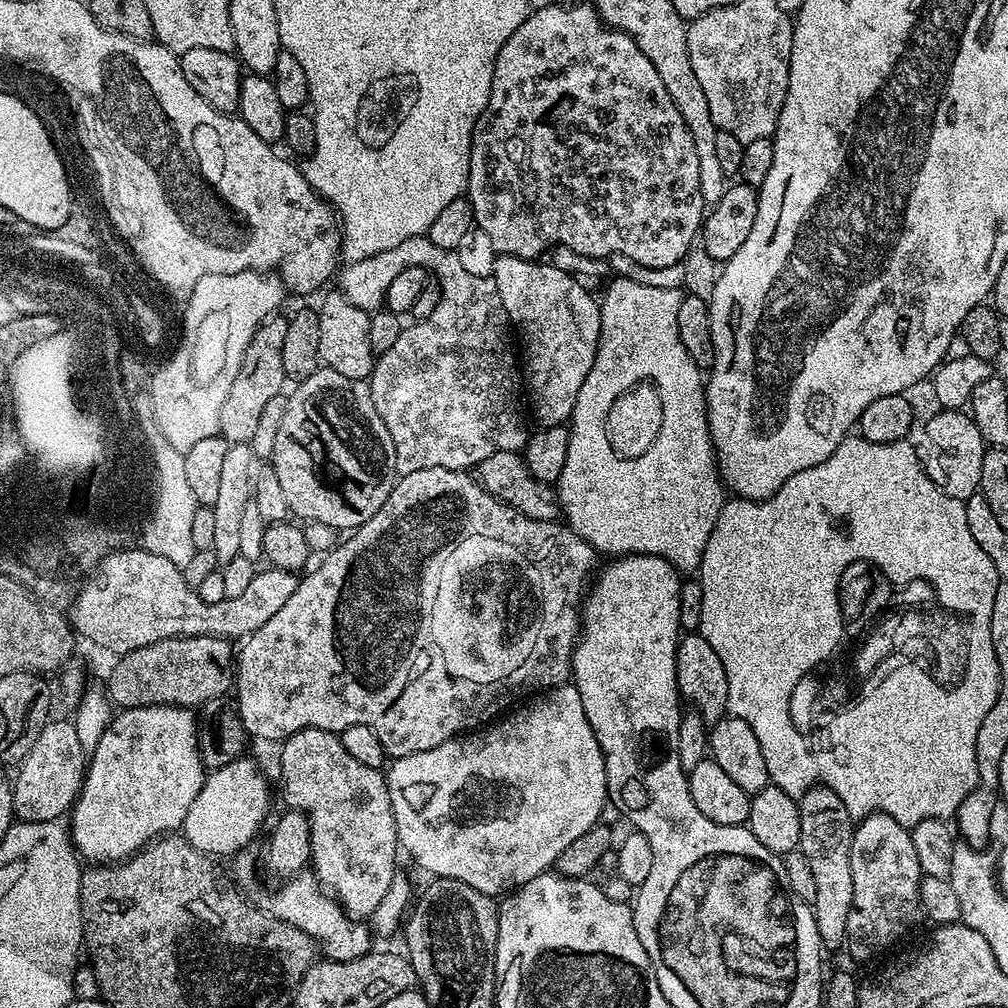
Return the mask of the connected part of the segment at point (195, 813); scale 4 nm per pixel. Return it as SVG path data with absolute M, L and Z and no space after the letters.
M241 758L230 762L230 766L211 769L184 819L184 839L210 857L232 858L237 852L245 851L268 816L268 780L260 773L259 766L248 759Z

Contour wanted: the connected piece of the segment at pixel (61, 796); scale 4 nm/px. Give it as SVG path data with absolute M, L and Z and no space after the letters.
M49 719L42 734L38 734L38 742L34 742L24 759L19 761L20 773L14 776L12 786L14 816L17 821L50 822L59 816L67 817L76 799L80 797L90 756L82 750L71 719L56 719Z

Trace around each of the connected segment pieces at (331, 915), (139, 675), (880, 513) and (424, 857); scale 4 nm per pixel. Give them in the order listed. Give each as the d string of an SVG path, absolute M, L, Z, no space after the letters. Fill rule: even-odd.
M305 870L299 872L296 876L287 877L283 881L281 888L276 888L268 897L262 901L262 907L265 912L268 912L274 918L278 918L282 922L286 922L290 926L294 926L298 930L302 930L302 934L306 934L311 940L318 942L318 948L327 959L330 960L353 960L359 956L369 955L373 951L374 937L371 927L367 923L357 922L345 911L337 899L333 898L322 887L319 880L311 871Z
M175 636L133 652L123 653L106 679L109 700L117 709L145 708L159 704L173 704L175 708L199 709L212 700L221 699L234 684L234 648L221 636Z
M849 434L838 446L838 450L834 450L834 454L830 454L830 458L826 458L826 462L818 462L818 466L810 466L810 470L801 470L799 474L794 474L794 478L786 478L783 486L770 499L725 499L722 510L718 514L718 522L714 522L714 530L710 530L710 542L706 542L706 550L702 550L702 562L698 569L699 576L700 628L698 628L698 634L702 638L706 638L706 642L710 642L710 647L714 650L714 654L718 654L718 659L726 670L727 715L742 718L742 722L747 722L750 730L754 730L758 743L762 745L762 754L766 757L769 781L775 787L786 790L786 794L799 798L804 795L806 790L817 787L819 782L823 787L834 790L834 794L838 794L838 798L842 798L846 810L850 810L852 819L856 822L863 820L865 816L881 812L894 818L894 822L898 822L910 830L926 818L951 821L955 817L958 806L962 806L962 798L966 798L966 794L970 794L970 790L976 788L978 782L978 758L976 757L978 729L982 727L982 718L986 718L990 706L994 706L994 698L998 698L998 690L1000 689L1000 667L992 641L992 615L994 614L992 593L998 590L998 570L992 565L992 560L986 554L986 550L982 550L982 546L978 546L978 542L974 542L974 534L970 534L968 523L966 523L964 501L952 498L936 488L934 482L924 472L915 443L899 440L889 444L879 444L878 442L863 440L858 434ZM842 516L848 516L848 520L850 520L848 522L848 526L850 526L848 534L844 534L842 528L838 530ZM856 556L868 556L872 560L880 561L884 569L887 569L887 572L892 573L892 576L897 578L928 576L928 579L936 581L936 587L940 589L940 596L943 596L948 604L957 604L957 606L967 608L973 616L971 671L968 671L968 681L960 692L952 692L951 695L936 688L927 676L921 675L918 671L906 668L902 672L897 672L895 677L881 684L881 689L875 692L875 695L864 700L864 704L860 704L859 707L853 708L851 712L847 712L841 718L836 719L833 744L829 744L828 749L821 750L816 755L811 756L809 753L803 753L799 736L792 732L791 725L788 724L785 709L787 708L789 689L792 688L792 684L796 683L801 672L820 660L820 657L828 653L829 648L832 648L836 642L837 614L834 594L826 592L826 598L822 600L822 592L820 592L820 610L818 610L818 586L824 584L820 574L836 574L840 572L844 564L847 564L848 560L856 559Z
M569 682L560 684L557 688L547 689L528 703L520 706L525 706L525 708L517 707L479 730L465 732L455 736L452 740L442 742L442 746L434 746L434 750L422 750L406 758L392 760L387 765L386 779L390 806L394 810L394 826L400 839L400 848L412 855L412 860L418 867L433 872L431 874L433 877L466 882L466 886L474 886L474 890L482 894L500 898L509 892L515 892L517 888L530 882L530 878L538 878L543 872L549 871L555 865L558 854L562 854L562 850L566 850L570 842L582 838L586 830L601 823L604 806L609 803L606 762L598 746L598 738L594 738L594 730L590 730L590 722L586 722L586 709L582 707L582 694L578 694L576 685Z

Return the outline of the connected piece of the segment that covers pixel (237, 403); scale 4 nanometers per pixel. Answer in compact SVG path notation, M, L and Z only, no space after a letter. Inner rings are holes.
M273 314L258 326L254 338L250 338L250 346L246 346L246 354L242 354L242 366L238 366L238 375L230 386L230 394L226 394L226 402L222 402L222 418L220 419L219 435L223 436L232 446L251 445L254 433L258 427L262 415L262 409L266 407L270 398L281 395L285 391L286 377L282 370L282 342L286 338L286 326L288 316Z

